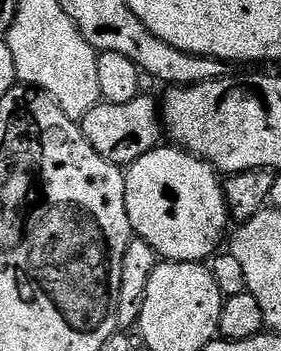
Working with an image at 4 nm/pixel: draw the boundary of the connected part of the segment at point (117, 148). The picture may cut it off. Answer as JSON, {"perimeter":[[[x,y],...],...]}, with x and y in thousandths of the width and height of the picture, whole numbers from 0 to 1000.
{"perimeter":[[[491,271],[470,291],[381,296],[356,291],[285,348],[299,393],[313,393],[313,416],[356,439],[356,450],[384,450],[384,462],[423,473],[459,473],[484,464],[512,439],[566,419],[562,399],[584,379],[584,356],[569,328],[569,296],[559,282]]]}

